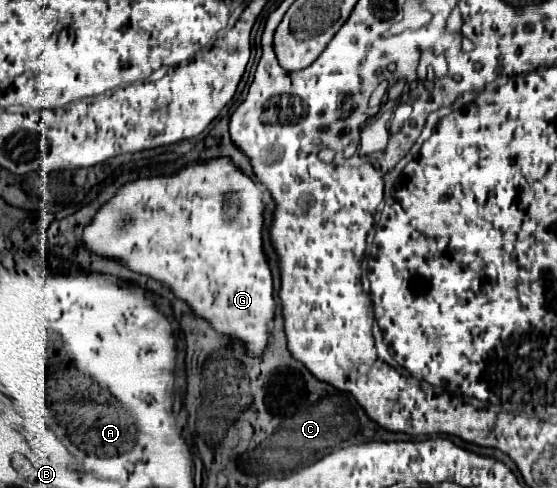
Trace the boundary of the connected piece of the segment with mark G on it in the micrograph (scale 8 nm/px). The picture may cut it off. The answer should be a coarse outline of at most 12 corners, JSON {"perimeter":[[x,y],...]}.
{"perimeter":[[230,159],[120,189],[86,247],[268,343],[256,183]]}

